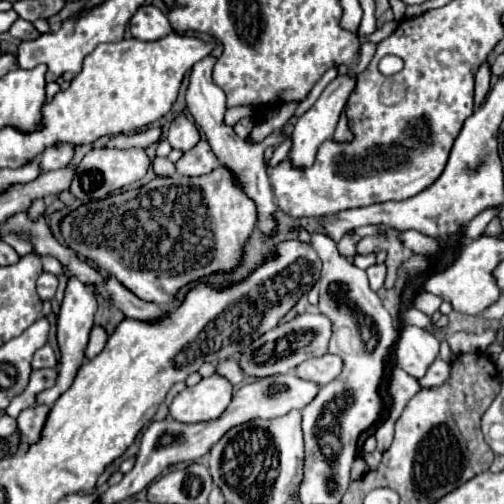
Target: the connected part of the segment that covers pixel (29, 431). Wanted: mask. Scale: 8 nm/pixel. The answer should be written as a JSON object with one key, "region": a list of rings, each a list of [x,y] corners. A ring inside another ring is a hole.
{"region":[[[36,405],[32,409],[24,409],[18,415],[18,429],[22,431],[24,439],[38,441],[38,433],[42,433],[42,425],[46,423],[46,413],[50,409],[46,405]]]}

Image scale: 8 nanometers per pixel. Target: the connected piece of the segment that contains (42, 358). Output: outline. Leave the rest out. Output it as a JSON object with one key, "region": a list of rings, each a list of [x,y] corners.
{"region":[[[50,345],[40,347],[32,357],[32,369],[44,369],[44,367],[56,367],[56,355]]]}

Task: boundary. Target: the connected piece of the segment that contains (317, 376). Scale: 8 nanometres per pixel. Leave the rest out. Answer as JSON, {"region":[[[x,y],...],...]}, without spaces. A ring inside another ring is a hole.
{"region":[[[324,353],[322,357],[310,357],[302,365],[296,367],[296,375],[302,379],[318,381],[320,385],[326,385],[328,381],[336,379],[342,373],[342,359],[332,353]]]}

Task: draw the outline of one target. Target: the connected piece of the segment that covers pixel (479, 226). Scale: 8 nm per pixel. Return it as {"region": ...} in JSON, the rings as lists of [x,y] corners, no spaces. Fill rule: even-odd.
{"region":[[[492,207],[492,209],[486,209],[482,213],[478,213],[466,227],[464,227],[464,235],[462,235],[462,241],[464,239],[476,239],[482,235],[482,231],[486,229],[486,225],[490,223],[490,219],[494,219],[498,215],[498,209]]]}

